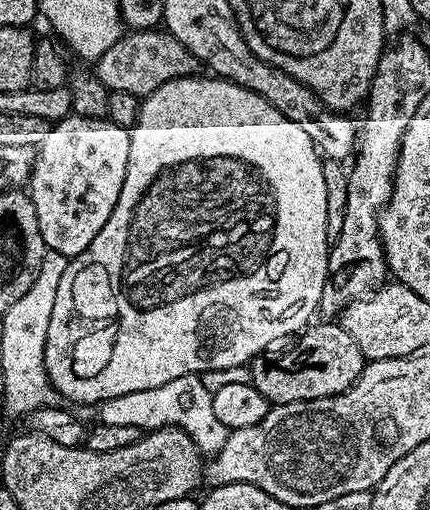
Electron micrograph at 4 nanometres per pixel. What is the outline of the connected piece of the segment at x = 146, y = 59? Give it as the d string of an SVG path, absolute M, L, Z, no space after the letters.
M163 29L133 30L125 33L114 44L114 48L106 48L100 58L95 59L94 73L96 79L109 92L130 92L137 96L152 94L162 84L172 78L187 78L193 73L193 63L187 48L173 34Z

